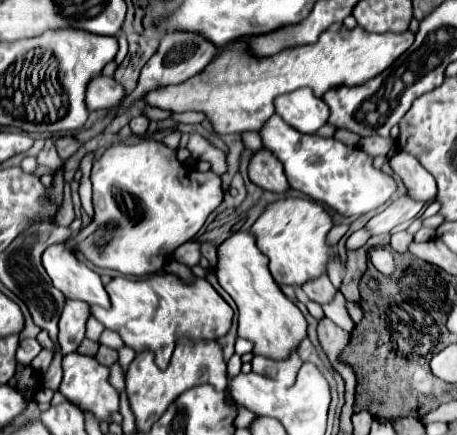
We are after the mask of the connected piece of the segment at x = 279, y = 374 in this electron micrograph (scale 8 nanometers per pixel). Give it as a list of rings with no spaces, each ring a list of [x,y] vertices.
[[[296,352],[288,360],[282,360],[282,362],[266,360],[262,356],[254,356],[254,360],[252,360],[252,372],[266,376],[270,380],[278,380],[286,386],[292,386],[296,382],[296,374],[298,374],[300,366],[302,366],[302,362]]]

